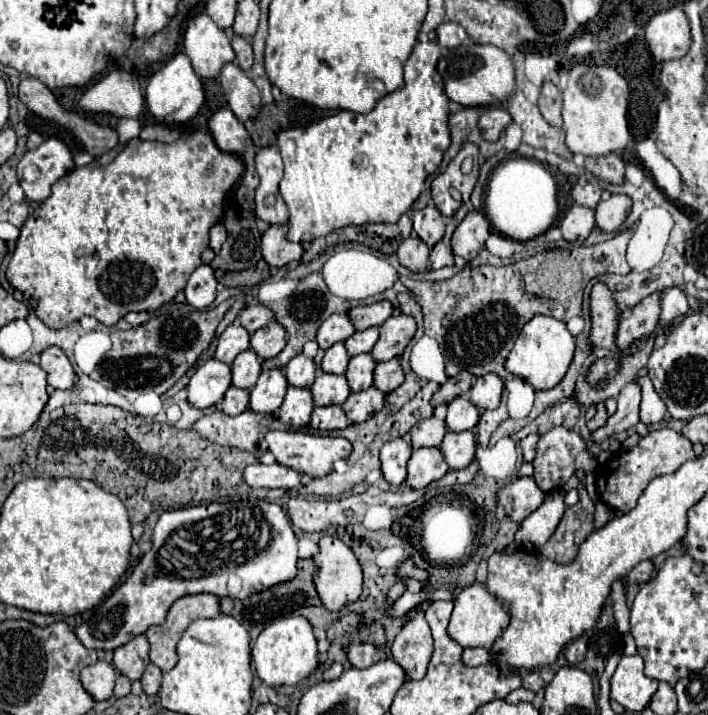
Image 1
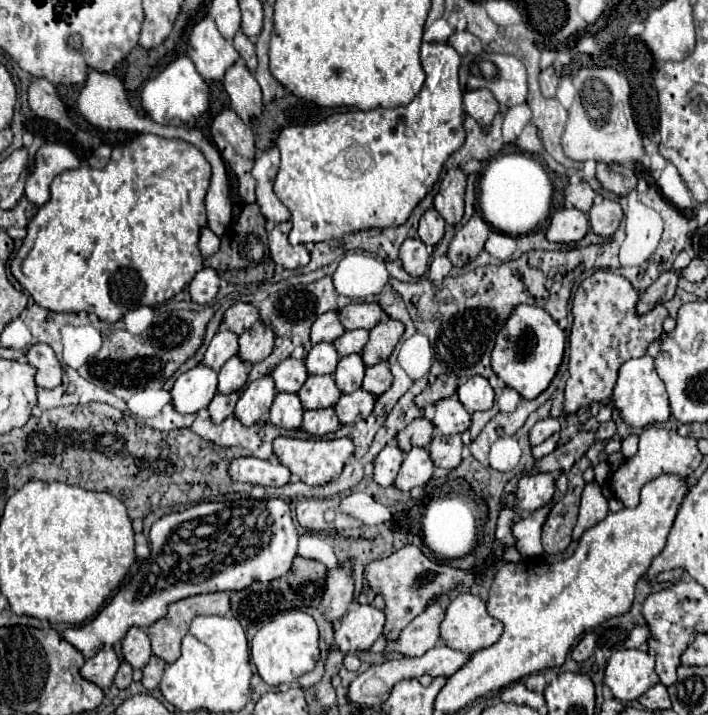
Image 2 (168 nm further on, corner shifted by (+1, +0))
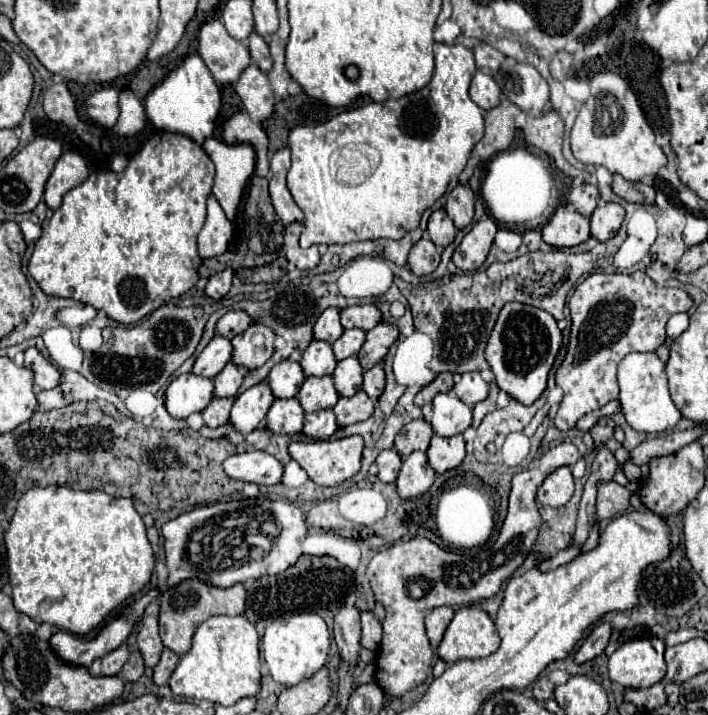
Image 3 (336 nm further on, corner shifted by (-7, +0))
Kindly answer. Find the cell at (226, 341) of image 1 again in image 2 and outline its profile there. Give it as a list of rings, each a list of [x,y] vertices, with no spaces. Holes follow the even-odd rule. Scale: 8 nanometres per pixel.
[[[220,328],[212,338],[212,342],[208,344],[202,364],[218,372],[224,366],[224,362],[234,354],[238,354],[238,336],[232,334],[228,328]]]

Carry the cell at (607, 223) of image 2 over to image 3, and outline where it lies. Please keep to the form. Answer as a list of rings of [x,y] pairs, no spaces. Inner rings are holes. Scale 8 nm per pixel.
[[[604,202],[600,204],[592,218],[590,218],[590,230],[592,230],[592,236],[600,242],[606,242],[610,240],[612,236],[616,236],[620,224],[624,222],[624,208],[616,202]]]

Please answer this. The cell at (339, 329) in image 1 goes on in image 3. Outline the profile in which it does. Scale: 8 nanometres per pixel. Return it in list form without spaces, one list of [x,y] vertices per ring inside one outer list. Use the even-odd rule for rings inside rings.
[[[326,308],[322,316],[314,324],[314,338],[324,342],[336,342],[342,336],[344,328],[340,324],[340,310],[338,308]]]

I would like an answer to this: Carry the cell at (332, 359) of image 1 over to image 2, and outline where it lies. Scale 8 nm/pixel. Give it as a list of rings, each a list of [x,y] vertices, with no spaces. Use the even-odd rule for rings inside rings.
[[[314,344],[306,354],[306,368],[308,374],[332,374],[338,364],[338,354],[332,344]]]

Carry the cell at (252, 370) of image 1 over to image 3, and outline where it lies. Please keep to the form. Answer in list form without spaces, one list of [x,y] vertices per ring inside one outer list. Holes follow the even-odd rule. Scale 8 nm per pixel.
[[[228,362],[226,368],[214,378],[214,394],[220,398],[232,398],[236,396],[242,380],[244,380],[242,370],[234,362]]]

